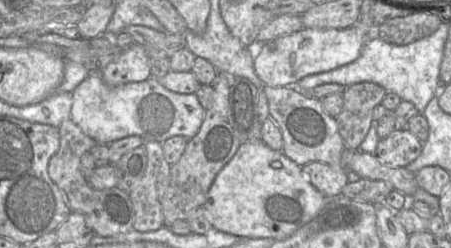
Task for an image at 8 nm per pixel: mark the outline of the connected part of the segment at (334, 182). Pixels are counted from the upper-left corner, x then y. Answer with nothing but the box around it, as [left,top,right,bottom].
[301,162,348,198]

